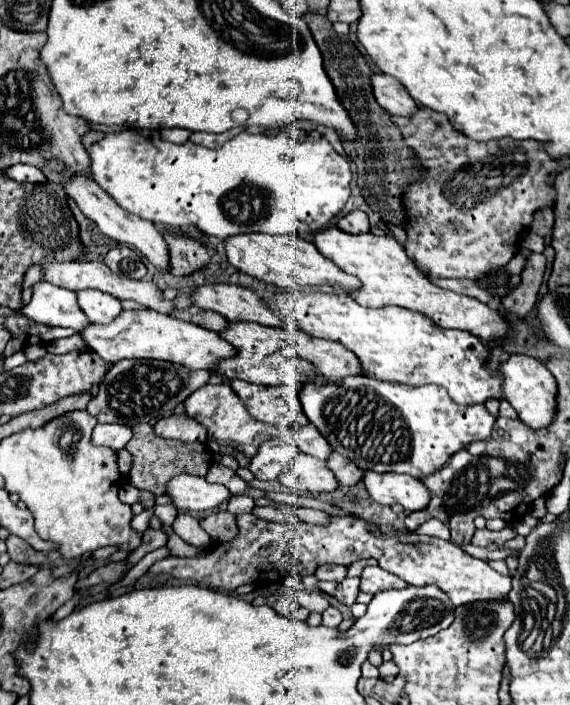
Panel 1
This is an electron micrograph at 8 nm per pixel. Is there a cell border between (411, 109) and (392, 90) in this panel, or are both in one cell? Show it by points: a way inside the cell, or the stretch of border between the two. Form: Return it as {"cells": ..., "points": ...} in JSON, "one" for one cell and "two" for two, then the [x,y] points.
{"cells":"one","points":[[401,99]]}

